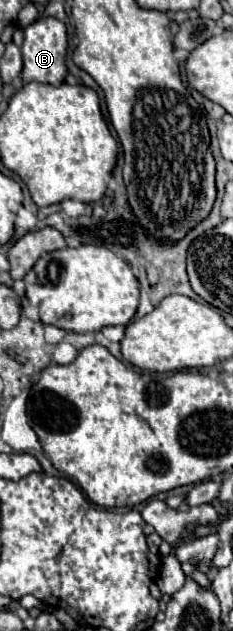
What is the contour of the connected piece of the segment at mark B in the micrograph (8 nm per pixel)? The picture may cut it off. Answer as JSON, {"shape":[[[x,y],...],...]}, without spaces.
{"shape":[[[41,17],[39,21],[31,23],[29,27],[25,27],[25,41],[23,41],[21,53],[23,53],[23,71],[21,71],[23,83],[39,81],[39,83],[49,83],[49,85],[61,85],[67,75],[67,67],[65,67],[67,31],[65,31],[65,25],[53,17]]]}

